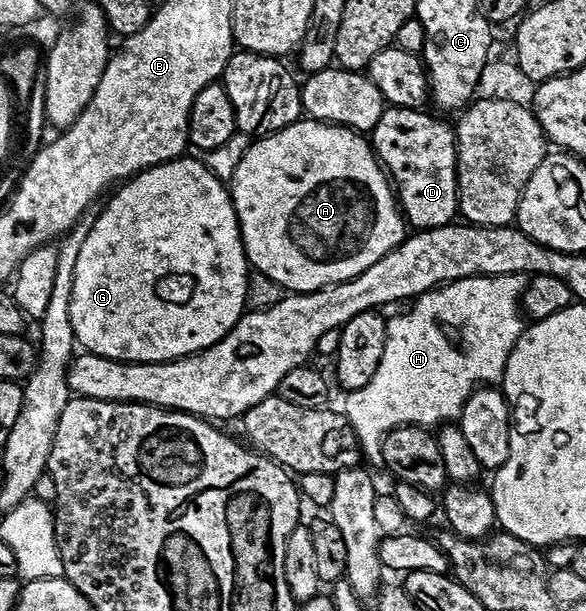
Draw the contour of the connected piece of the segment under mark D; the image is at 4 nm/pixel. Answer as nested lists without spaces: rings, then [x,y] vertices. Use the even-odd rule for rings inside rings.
[[[387,105],[368,134],[374,153],[400,195],[409,225],[418,230],[451,225],[460,214],[456,130],[451,123],[449,126],[436,115],[426,112],[412,106]]]

